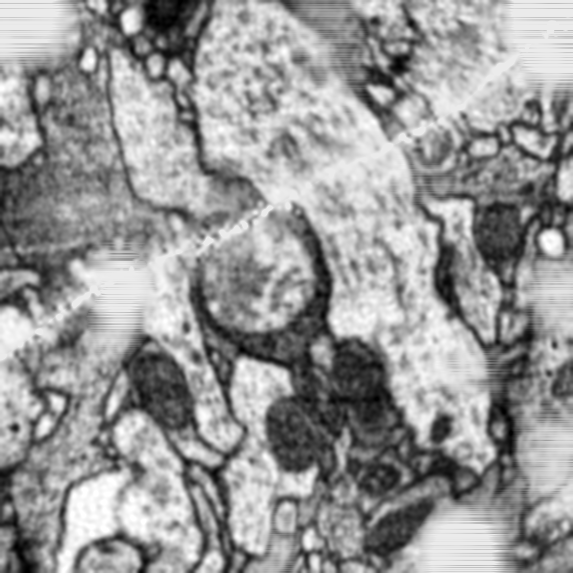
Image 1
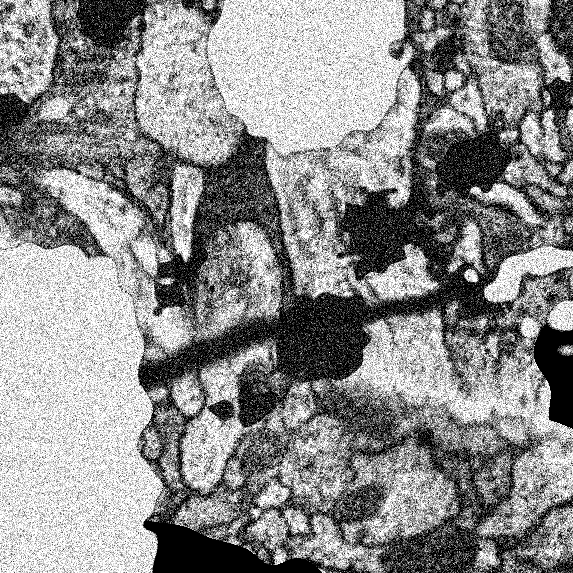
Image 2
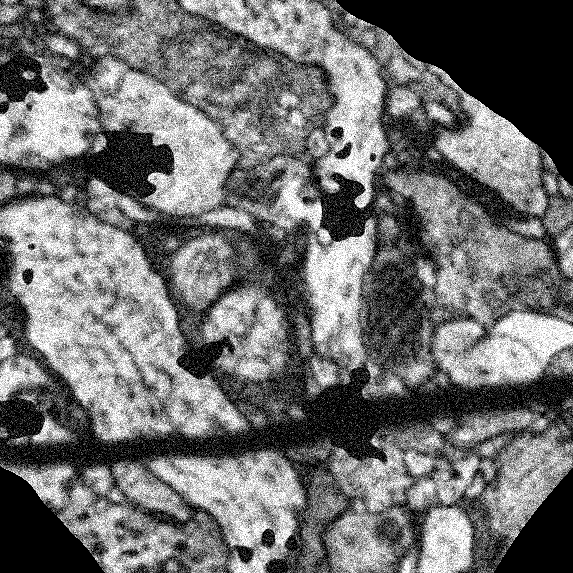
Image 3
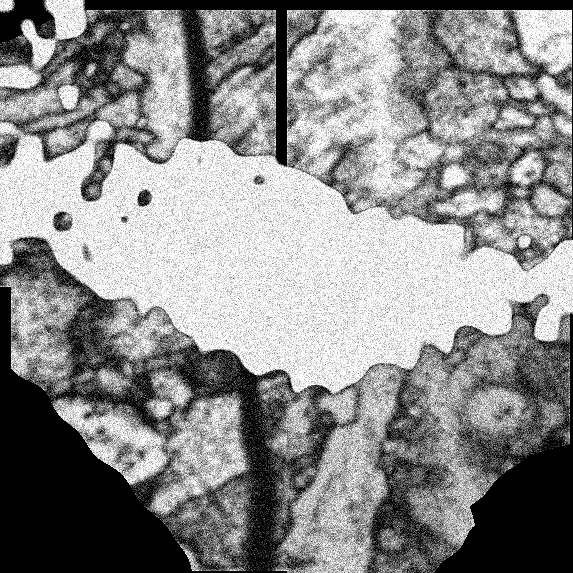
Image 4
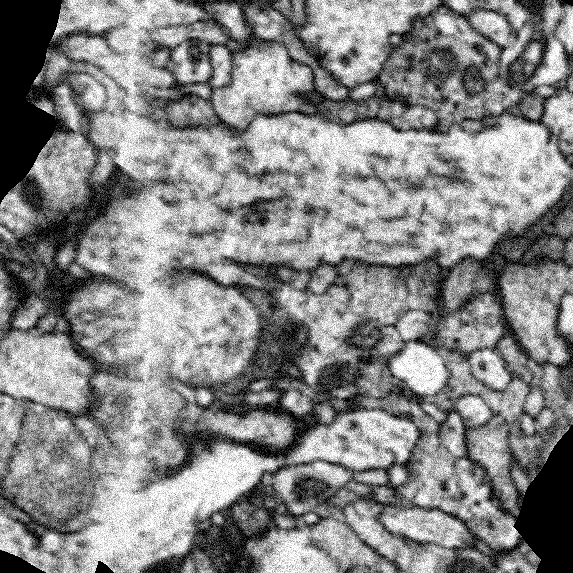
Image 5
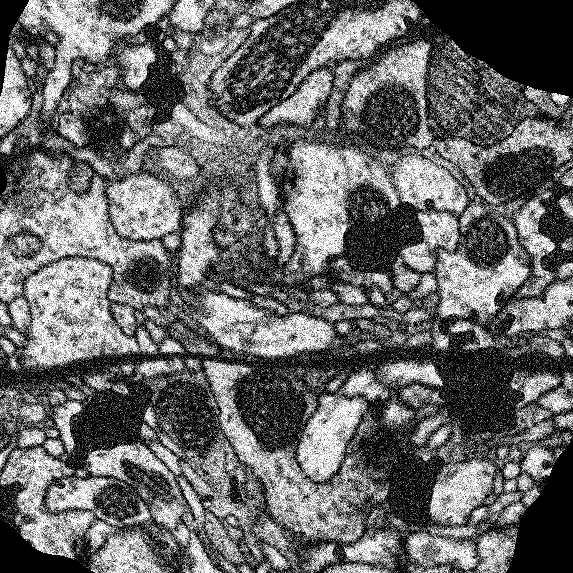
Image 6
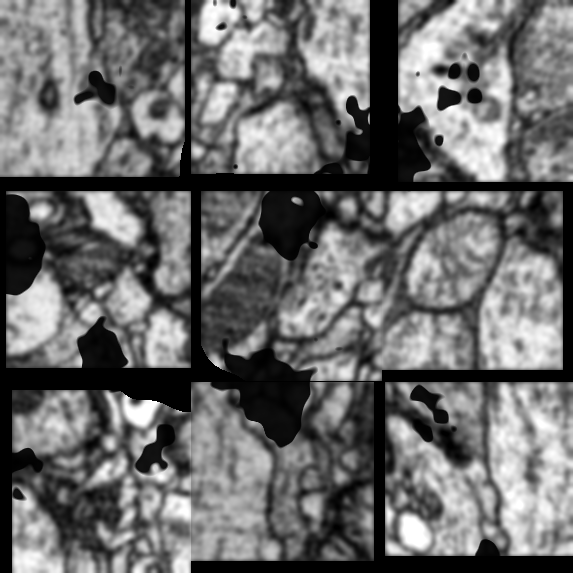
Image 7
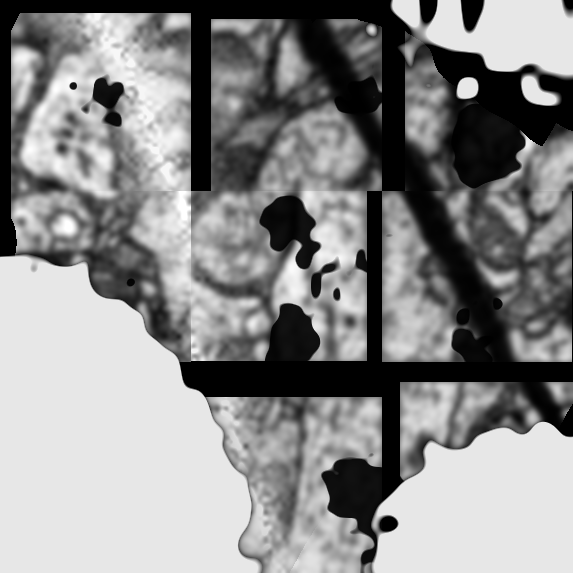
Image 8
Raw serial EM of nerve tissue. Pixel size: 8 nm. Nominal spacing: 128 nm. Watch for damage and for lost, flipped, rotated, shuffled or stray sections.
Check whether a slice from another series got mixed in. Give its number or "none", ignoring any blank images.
6

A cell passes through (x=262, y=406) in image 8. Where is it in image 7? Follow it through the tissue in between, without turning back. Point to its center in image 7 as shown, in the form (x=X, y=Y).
(x=444, y=492)

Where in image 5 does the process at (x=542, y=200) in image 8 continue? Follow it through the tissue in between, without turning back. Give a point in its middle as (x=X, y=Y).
(x=119, y=38)

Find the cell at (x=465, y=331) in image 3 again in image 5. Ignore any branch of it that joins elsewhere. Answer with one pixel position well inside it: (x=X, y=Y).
(x=418, y=523)

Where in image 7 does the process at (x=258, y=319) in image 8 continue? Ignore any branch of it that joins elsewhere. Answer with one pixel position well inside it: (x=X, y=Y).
(x=488, y=500)

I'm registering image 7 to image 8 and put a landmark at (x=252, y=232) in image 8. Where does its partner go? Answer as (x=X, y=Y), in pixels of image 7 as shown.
(x=437, y=361)

